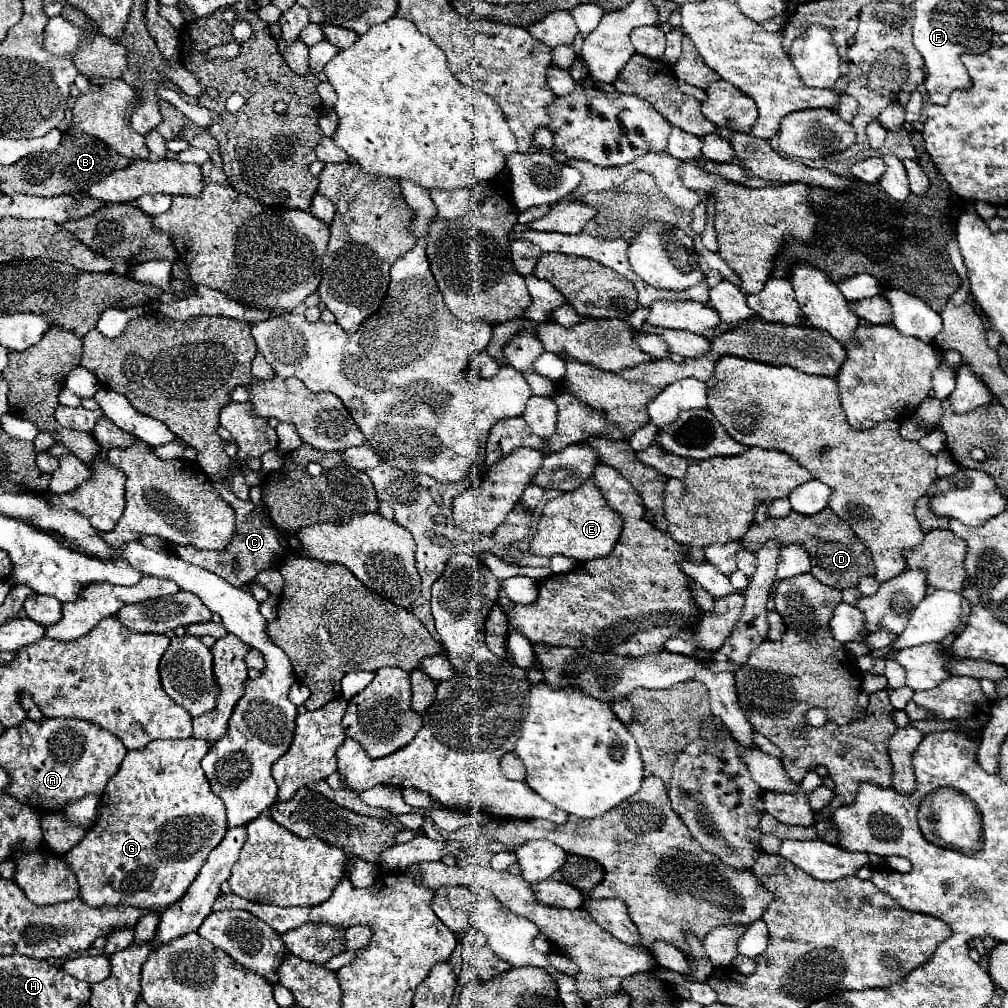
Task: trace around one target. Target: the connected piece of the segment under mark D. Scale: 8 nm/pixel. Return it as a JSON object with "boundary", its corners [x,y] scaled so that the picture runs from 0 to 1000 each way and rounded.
{"boundary":[[[823,503],[815,505],[813,509],[802,513],[802,511],[792,511],[790,507],[784,507],[780,513],[764,513],[756,519],[746,519],[740,527],[740,531],[734,535],[736,543],[742,547],[752,547],[752,543],[758,543],[760,537],[772,537],[776,543],[780,541],[796,541],[802,551],[806,564],[804,568],[817,580],[829,582],[829,584],[841,584],[849,582],[853,572],[867,570],[867,559],[861,543],[847,531],[847,527],[841,523],[839,517],[835,517]]]}

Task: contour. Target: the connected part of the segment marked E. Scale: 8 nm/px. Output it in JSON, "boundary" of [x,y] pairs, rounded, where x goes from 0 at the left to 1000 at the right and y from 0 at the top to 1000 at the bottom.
{"boundary":[[[585,473],[573,485],[558,489],[556,493],[542,499],[534,517],[534,527],[526,537],[524,549],[540,553],[562,551],[571,557],[601,553],[609,545],[617,529],[617,519],[619,519],[617,511],[601,501],[595,485],[589,479],[589,473]]]}

